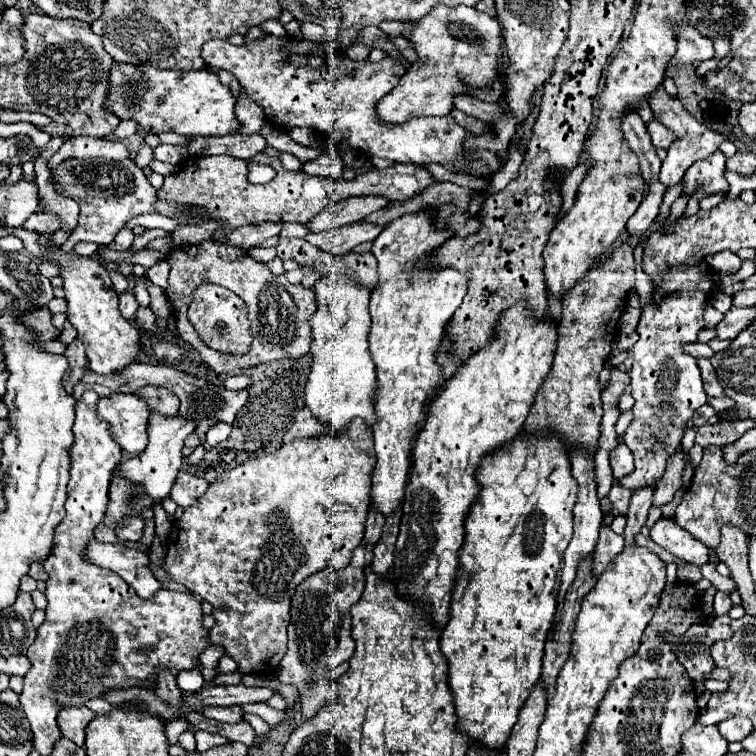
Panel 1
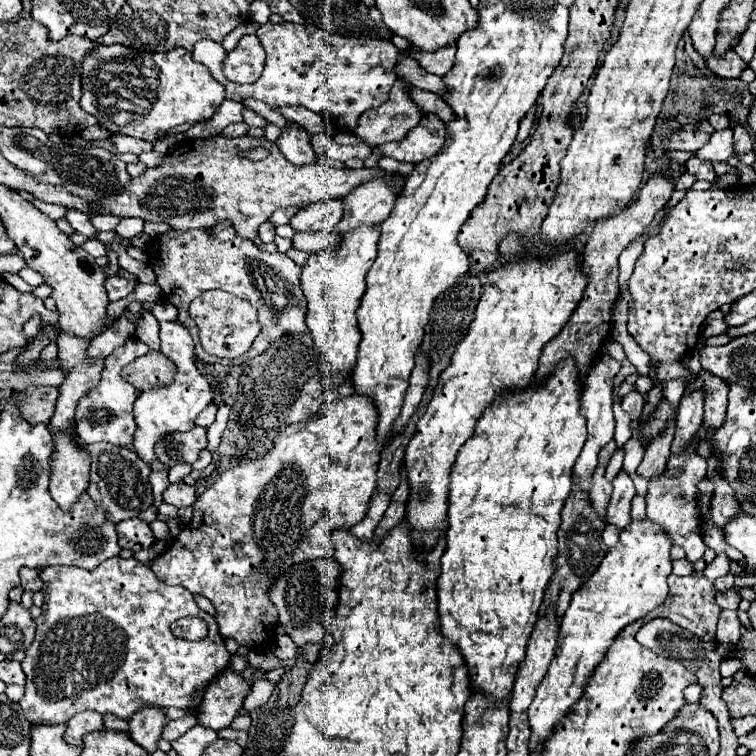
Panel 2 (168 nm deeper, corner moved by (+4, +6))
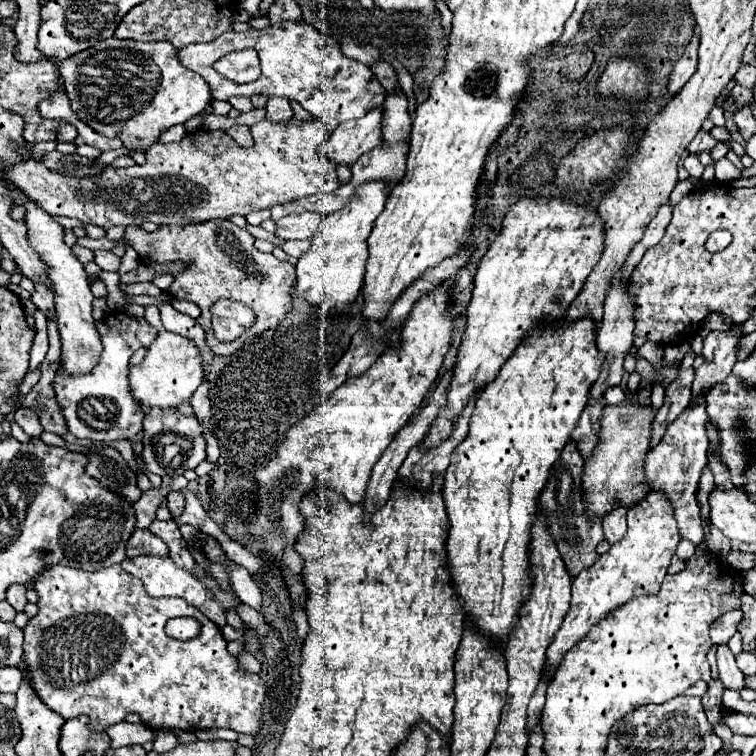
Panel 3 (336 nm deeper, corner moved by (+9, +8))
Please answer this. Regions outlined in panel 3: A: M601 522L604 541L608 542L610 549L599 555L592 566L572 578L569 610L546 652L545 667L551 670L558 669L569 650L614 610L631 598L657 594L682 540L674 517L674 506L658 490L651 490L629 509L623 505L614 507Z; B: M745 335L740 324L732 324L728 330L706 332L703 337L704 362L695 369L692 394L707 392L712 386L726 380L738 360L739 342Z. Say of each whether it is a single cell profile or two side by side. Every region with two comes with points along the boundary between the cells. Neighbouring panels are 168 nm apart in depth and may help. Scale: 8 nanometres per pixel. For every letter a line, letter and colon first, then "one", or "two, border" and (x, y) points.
A: two, border (627, 509), (625, 534), (610, 545)
B: one

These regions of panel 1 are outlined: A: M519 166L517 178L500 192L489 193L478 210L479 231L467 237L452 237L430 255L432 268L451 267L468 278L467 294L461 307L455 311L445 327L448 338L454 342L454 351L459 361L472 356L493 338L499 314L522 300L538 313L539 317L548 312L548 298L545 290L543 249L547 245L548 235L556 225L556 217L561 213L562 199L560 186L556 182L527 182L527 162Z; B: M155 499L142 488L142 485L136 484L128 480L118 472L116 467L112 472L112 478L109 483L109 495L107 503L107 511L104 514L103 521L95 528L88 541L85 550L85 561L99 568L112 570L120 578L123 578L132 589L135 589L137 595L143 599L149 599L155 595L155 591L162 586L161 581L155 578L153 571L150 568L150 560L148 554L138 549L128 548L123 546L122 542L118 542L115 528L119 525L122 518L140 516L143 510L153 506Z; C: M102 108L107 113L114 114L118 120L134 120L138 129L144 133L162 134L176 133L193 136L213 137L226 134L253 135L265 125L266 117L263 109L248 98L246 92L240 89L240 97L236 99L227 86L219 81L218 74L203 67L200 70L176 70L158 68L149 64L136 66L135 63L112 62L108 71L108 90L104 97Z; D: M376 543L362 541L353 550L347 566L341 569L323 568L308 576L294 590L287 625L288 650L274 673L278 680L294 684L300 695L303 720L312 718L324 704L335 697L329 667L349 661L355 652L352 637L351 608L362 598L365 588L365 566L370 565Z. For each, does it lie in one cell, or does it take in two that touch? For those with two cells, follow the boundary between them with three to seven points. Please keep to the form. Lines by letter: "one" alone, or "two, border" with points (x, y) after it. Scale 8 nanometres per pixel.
A: one
B: two, border (91, 538), (93, 537), (103, 542), (117, 542)
C: two, border (236, 99), (233, 110), (239, 122), (238, 132)
D: one

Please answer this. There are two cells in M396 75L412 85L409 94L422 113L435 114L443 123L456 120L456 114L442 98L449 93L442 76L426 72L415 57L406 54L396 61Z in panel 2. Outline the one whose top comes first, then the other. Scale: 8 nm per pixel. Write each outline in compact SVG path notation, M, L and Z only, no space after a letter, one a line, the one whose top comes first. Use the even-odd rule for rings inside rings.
M405 54L396 61L396 75L419 90L433 92L441 97L449 93L442 76L426 72L415 57L410 57L410 55Z
M414 87L409 89L409 94L412 101L420 107L422 113L435 114L435 116L438 116L439 119L443 120L443 123L456 120L456 114L452 111L452 108L448 107L446 100L441 96Z

